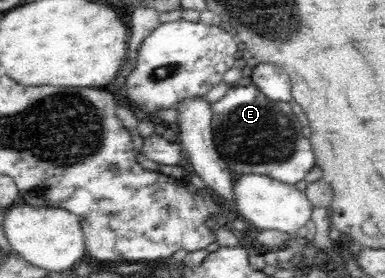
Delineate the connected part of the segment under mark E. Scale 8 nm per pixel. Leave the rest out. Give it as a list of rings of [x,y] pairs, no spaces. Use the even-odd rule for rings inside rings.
[[[254,84],[229,86],[226,95],[211,104],[212,128],[217,151],[235,175],[246,173],[262,174],[284,184],[295,185],[306,178],[310,168],[315,166],[315,154],[310,139],[302,133],[302,123],[294,113],[290,102],[274,102],[262,95]]]

